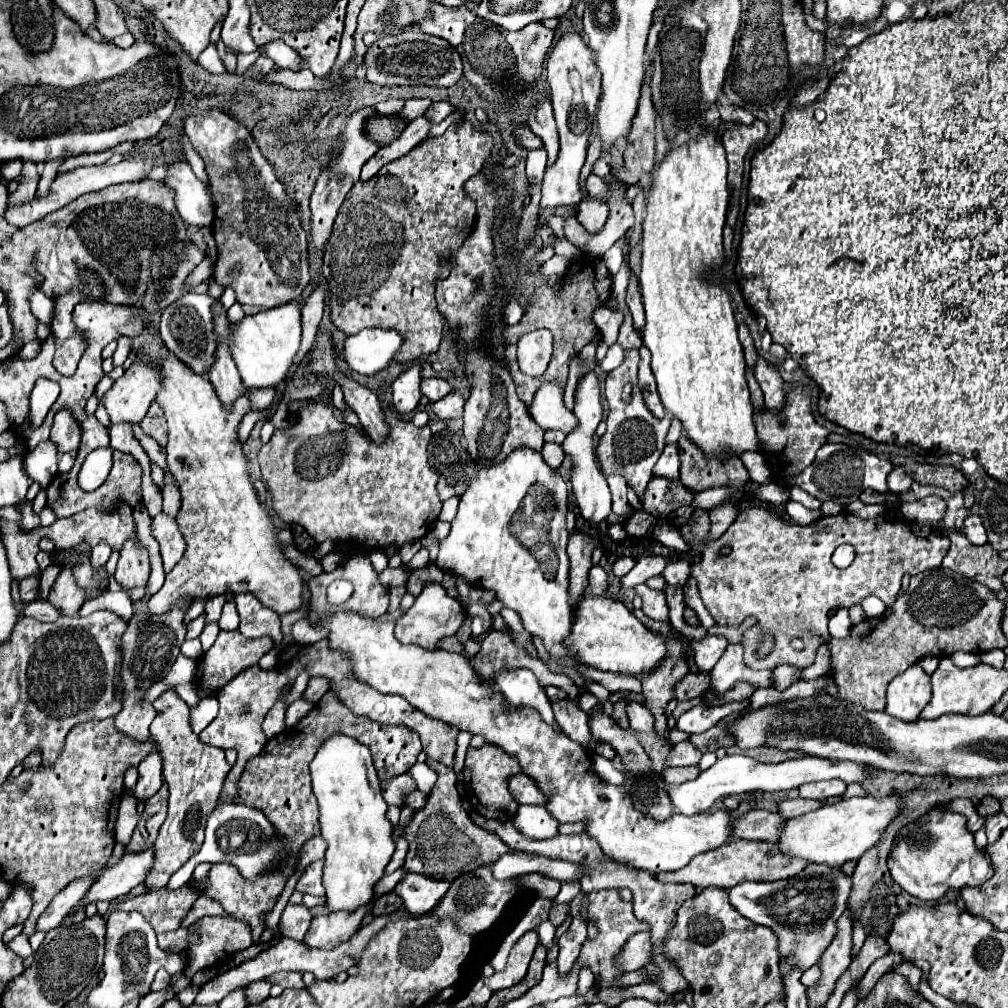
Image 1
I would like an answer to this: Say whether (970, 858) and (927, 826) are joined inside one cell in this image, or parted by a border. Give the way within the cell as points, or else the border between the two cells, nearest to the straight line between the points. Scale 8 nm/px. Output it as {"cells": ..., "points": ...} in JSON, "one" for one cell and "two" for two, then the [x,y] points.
{"cells":"one","points":[[947,838]]}

